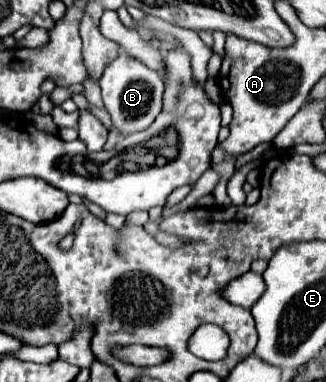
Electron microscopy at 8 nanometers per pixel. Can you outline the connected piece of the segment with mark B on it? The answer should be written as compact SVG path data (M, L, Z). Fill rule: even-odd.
M119 55L115 61L111 61L103 71L99 85L103 91L103 105L109 111L115 129L125 135L147 129L163 107L163 79L157 71L129 55Z

